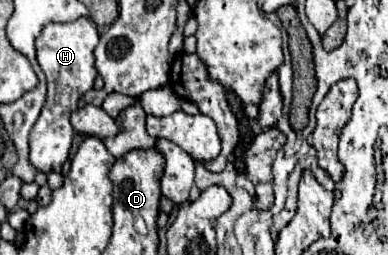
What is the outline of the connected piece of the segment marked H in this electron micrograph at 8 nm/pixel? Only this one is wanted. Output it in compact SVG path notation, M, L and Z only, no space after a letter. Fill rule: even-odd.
M77 19L77 21L71 21L71 23L49 23L41 35L37 37L35 45L37 45L37 61L47 77L47 103L37 119L37 123L33 125L33 131L31 131L31 137L29 137L29 147L31 147L31 163L43 171L43 173L49 173L51 169L53 171L61 171L63 163L67 161L69 157L69 149L71 149L71 141L73 141L73 125L69 121L69 115L73 109L77 109L77 103L79 99L93 87L93 81L97 77L97 69L95 69L95 59L93 59L93 49L97 47L97 41L99 41L99 35L97 35L97 27L91 19Z

